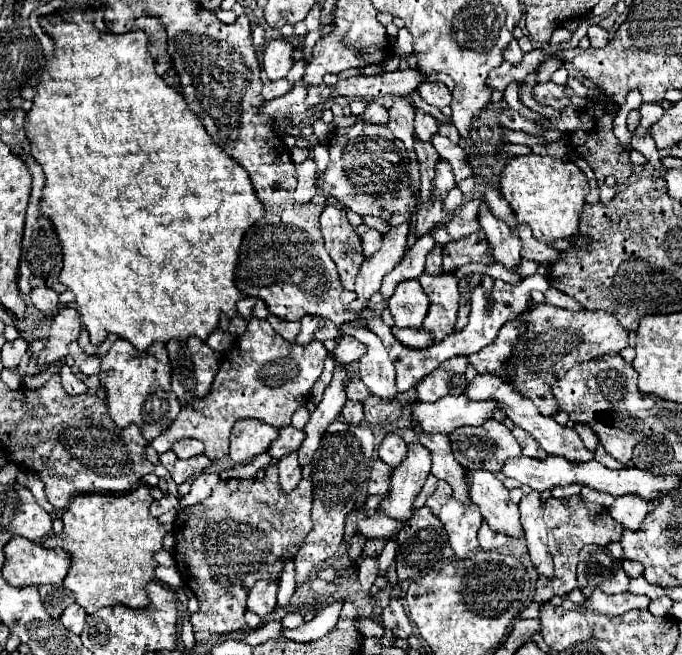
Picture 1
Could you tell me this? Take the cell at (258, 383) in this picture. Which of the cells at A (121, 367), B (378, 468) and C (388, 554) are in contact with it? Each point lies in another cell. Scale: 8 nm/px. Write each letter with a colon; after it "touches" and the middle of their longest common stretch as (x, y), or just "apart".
A: touches (168, 426)
B: apart
C: apart

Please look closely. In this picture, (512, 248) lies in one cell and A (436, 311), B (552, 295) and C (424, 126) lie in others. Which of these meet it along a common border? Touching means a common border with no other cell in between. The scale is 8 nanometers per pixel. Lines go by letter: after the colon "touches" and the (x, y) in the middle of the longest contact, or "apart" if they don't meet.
A: apart
B: apart
C: apart

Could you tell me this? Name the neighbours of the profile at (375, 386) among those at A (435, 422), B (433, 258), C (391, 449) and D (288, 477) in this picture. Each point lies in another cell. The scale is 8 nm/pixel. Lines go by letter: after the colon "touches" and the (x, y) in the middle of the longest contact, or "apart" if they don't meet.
A: apart
B: apart
C: apart
D: apart

